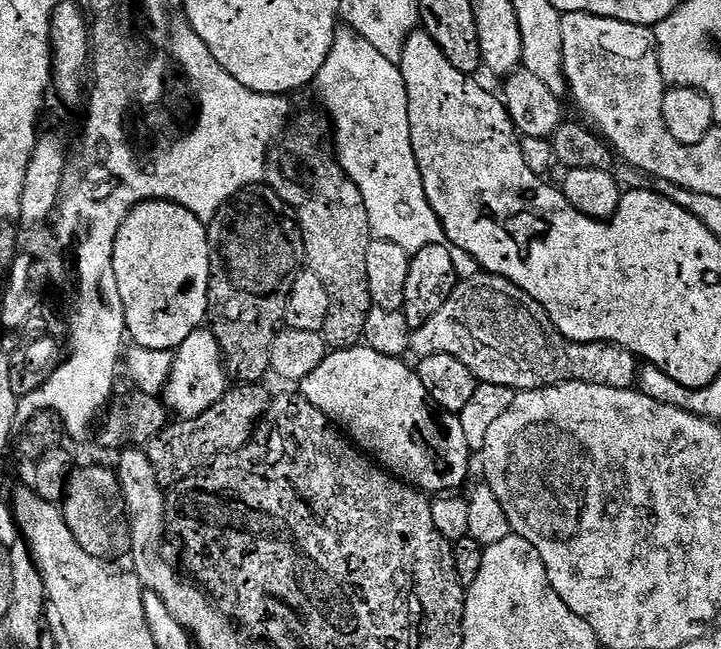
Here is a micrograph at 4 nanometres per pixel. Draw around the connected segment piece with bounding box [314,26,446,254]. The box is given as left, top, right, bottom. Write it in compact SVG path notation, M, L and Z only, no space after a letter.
M340 26L336 29L336 37L332 43L330 54L326 58L326 62L321 66L320 73L317 74L315 78L314 88L317 88L325 108L331 114L329 114L329 117L334 129L334 136L336 132L336 148L334 147L334 155L340 162L340 169L347 174L348 178L354 182L354 186L360 191L362 202L364 203L366 214L368 215L368 224L372 227L373 237L378 240L385 240L386 242L394 242L394 246L402 246L402 250L406 250L409 254L414 254L418 250L422 250L431 244L445 243L444 226L434 214L434 210L426 198L426 190L422 186L422 174L418 170L418 162L416 161L414 146L410 138L410 114L408 113L406 82L400 73L399 63L395 60L382 58L382 54L378 54L378 50L374 50L374 46L370 46L370 42L363 40L360 35L352 31L351 28Z

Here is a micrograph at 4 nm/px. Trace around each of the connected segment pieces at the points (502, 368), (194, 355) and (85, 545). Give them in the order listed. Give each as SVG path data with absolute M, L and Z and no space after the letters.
M479 274L480 276L472 276L469 280L461 279L457 283L456 288L450 294L450 298L446 298L446 302L442 306L442 310L438 310L438 314L434 314L434 318L430 318L420 328L415 329L412 333L411 351L417 352L417 357L434 356L437 352L458 358L458 362L462 362L462 366L466 366L476 375L479 383L494 383L502 386L510 387L517 393L533 392L535 388L553 388L556 384L593 384L594 386L610 386L611 388L632 388L638 380L638 360L631 352L620 348L616 344L579 344L573 340L567 340L563 334L552 324L552 319L544 312L544 308L538 302L534 302L534 298L530 298L526 293L514 286L506 278L501 276L493 276L491 274Z
M197 330L175 349L172 369L168 375L168 384L162 393L162 400L165 400L163 403L169 413L177 412L177 417L189 420L210 410L210 406L224 396L229 384L230 379L222 363L219 344L214 334L209 330Z
M96 464L89 468L73 467L64 481L62 511L66 526L70 526L70 534L74 534L74 542L78 542L90 558L113 562L131 553L132 526L124 503L124 492L120 489L120 477L113 469L111 472Z

